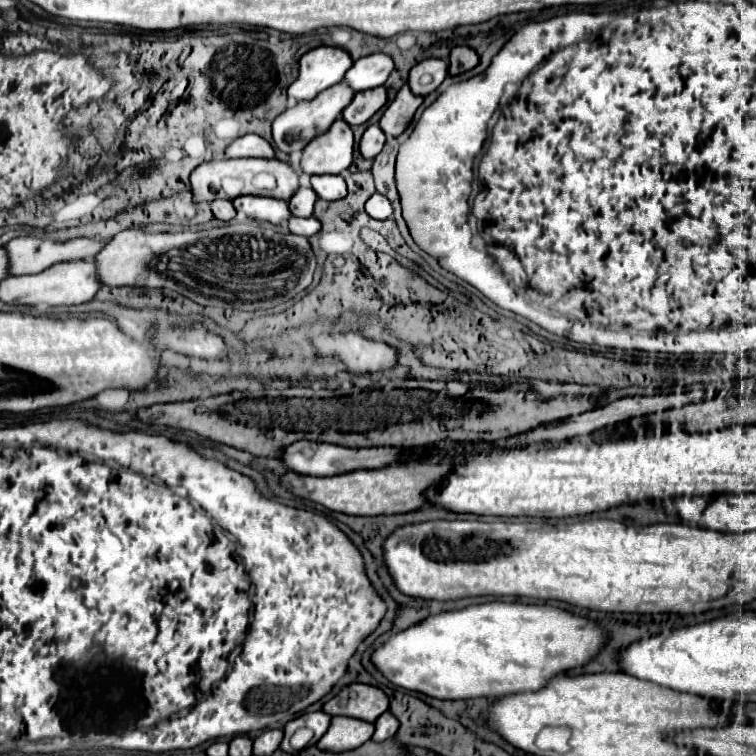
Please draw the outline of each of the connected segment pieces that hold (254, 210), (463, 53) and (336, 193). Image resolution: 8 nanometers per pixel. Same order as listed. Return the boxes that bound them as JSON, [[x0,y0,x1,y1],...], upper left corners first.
[[233,195,291,225],[449,47,479,75],[313,175,347,201]]

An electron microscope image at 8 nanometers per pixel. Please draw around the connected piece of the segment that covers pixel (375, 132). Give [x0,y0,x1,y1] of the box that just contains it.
[361,125,385,159]

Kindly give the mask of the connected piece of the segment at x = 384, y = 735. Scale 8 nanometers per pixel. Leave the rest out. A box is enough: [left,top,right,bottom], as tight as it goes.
[373,711,399,743]

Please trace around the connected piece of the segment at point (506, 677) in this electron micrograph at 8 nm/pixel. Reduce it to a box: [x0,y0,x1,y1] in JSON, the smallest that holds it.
[371,601,605,699]

